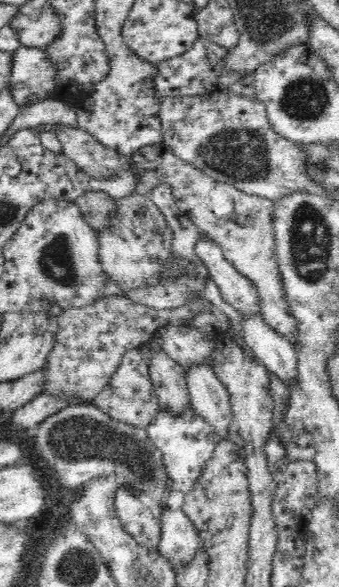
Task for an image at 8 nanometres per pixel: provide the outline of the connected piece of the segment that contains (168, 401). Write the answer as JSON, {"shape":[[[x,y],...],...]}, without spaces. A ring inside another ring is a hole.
{"shape":[[[162,349],[155,355],[149,355],[146,361],[160,407],[167,408],[175,415],[179,415],[185,408],[193,410],[183,366],[171,360]]]}

